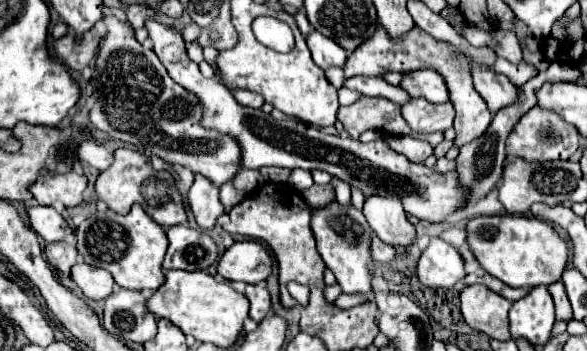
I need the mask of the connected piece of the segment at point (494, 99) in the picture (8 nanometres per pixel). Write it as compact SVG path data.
M474 66L472 78L474 78L476 92L484 98L484 102L488 104L492 114L496 114L500 108L512 106L520 96L518 86L510 84L510 80L506 76L500 76L488 68Z

